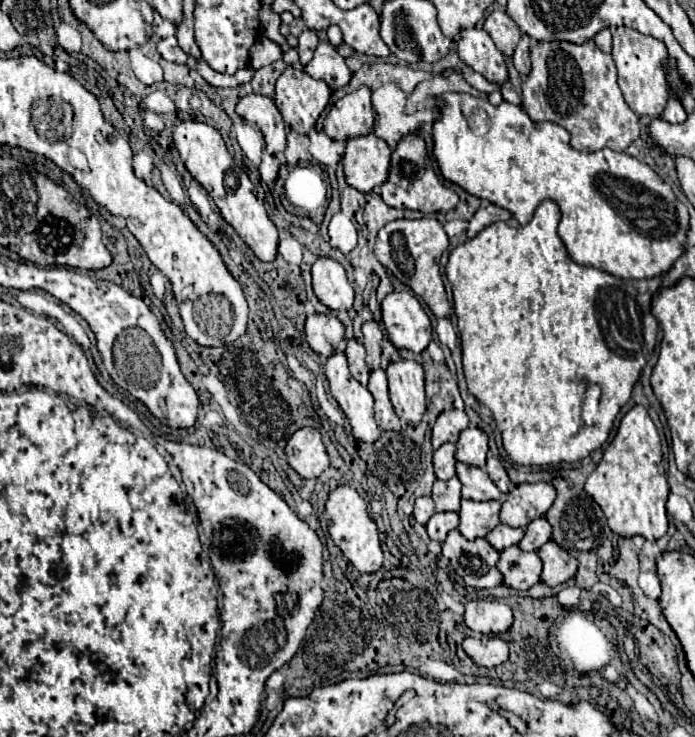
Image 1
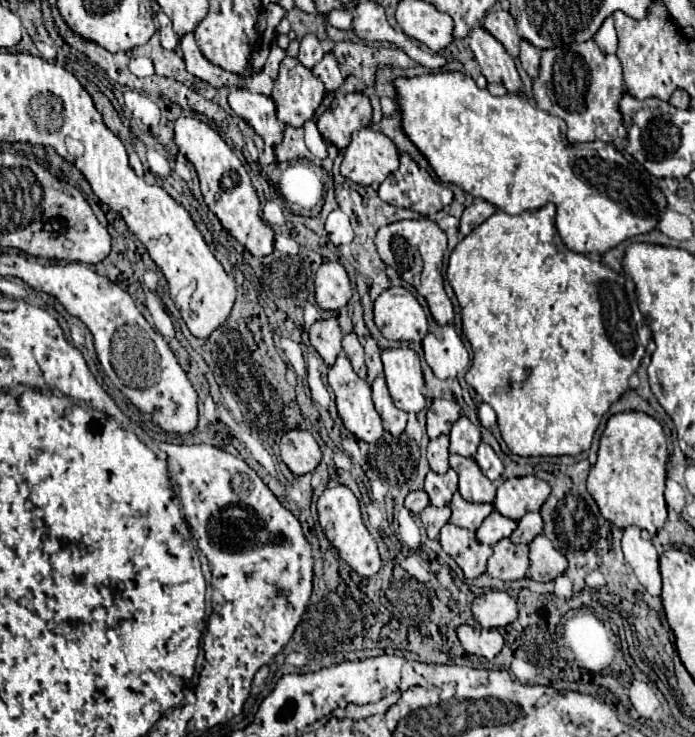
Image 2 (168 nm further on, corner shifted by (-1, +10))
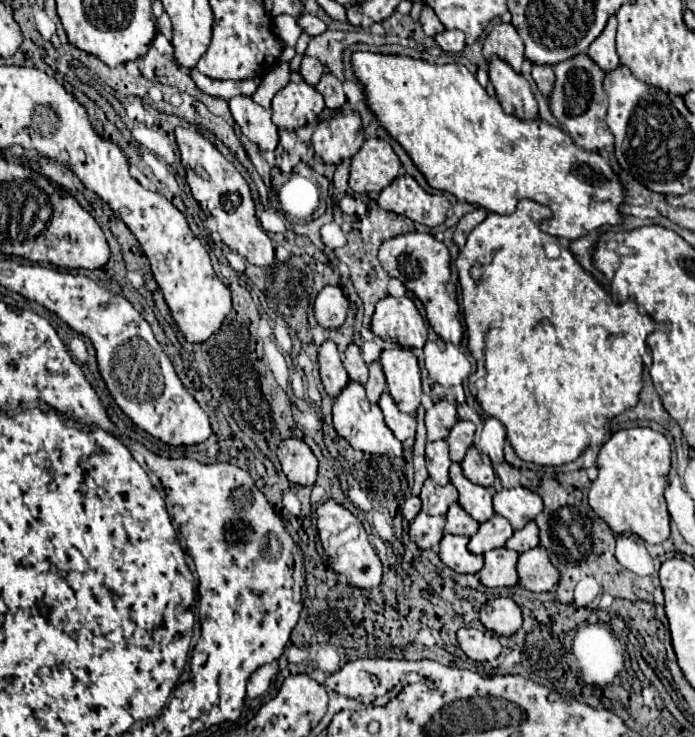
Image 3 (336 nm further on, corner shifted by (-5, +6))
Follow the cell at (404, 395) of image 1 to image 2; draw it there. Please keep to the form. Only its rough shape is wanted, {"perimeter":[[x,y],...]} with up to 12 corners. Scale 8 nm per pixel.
{"perimeter":[[408,346],[382,350],[394,406],[420,412],[424,378]]}

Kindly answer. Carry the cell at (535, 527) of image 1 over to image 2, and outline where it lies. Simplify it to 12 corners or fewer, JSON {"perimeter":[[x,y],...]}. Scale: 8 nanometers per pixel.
{"perimeter":[[528,512],[510,534],[514,544],[530,544],[542,532],[542,516]]}

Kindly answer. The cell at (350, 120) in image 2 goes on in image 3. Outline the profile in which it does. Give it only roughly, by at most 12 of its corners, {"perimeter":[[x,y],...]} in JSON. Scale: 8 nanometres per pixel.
{"perimeter":[[360,112],[318,122],[310,144],[340,164],[364,140]]}

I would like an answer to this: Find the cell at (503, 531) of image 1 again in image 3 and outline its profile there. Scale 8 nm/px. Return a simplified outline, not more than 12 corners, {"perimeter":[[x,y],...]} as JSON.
{"perimeter":[[492,516],[470,538],[468,550],[502,548],[514,534],[510,522]]}

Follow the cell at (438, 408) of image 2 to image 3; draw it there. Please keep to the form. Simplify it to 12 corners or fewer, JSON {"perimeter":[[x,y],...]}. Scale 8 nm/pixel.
{"perimeter":[[442,400],[426,412],[428,442],[446,438],[458,422],[456,408]]}

